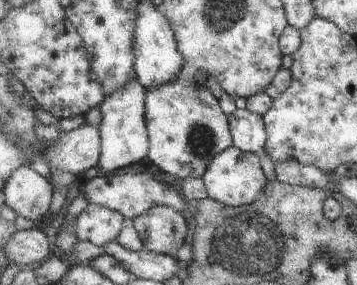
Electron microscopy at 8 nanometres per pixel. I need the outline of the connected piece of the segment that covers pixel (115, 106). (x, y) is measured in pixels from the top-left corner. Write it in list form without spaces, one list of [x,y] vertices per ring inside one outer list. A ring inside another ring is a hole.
[[[133,80],[129,87],[121,92],[107,97],[101,105],[103,122],[99,127],[102,138],[101,173],[113,174],[114,171],[140,163],[149,156],[149,133],[145,114],[145,99],[147,91],[141,81]]]

